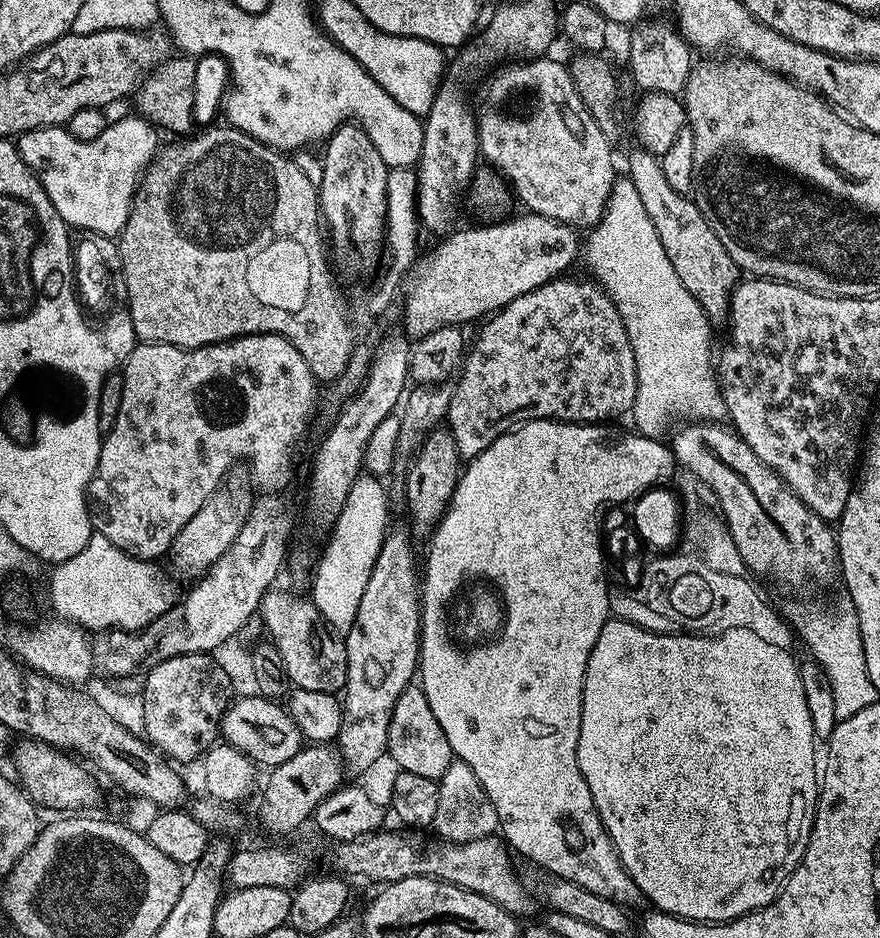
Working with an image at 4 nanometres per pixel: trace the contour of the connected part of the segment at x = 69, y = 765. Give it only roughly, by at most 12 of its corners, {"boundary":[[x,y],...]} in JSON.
{"boundary":[[19,741],[18,783],[41,809],[92,810],[100,792],[80,764]]}

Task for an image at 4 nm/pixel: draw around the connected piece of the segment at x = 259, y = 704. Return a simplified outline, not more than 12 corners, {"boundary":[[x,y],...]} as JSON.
{"boundary":[[233,699],[223,743],[277,768],[306,741],[277,701]]}

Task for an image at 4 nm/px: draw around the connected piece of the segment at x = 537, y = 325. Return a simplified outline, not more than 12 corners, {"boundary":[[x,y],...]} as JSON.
{"boundary":[[557,278],[487,321],[454,380],[461,458],[530,420],[616,422],[616,303]]}

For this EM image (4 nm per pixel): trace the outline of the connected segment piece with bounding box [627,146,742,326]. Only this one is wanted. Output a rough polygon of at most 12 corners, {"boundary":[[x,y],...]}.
{"boundary":[[636,146],[627,175],[682,286],[728,319],[742,276],[695,199]]}

